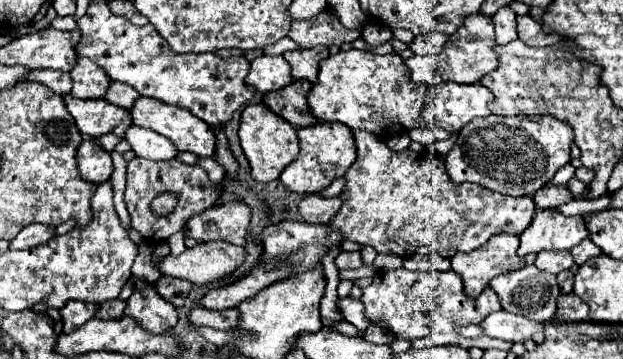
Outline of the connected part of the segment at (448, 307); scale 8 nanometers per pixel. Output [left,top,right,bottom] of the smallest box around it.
[360,268,502,340]

